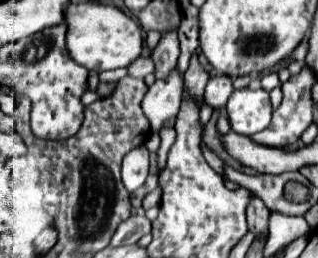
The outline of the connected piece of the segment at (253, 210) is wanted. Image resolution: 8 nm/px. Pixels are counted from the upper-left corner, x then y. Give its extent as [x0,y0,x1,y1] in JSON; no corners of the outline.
[247,197,269,239]

